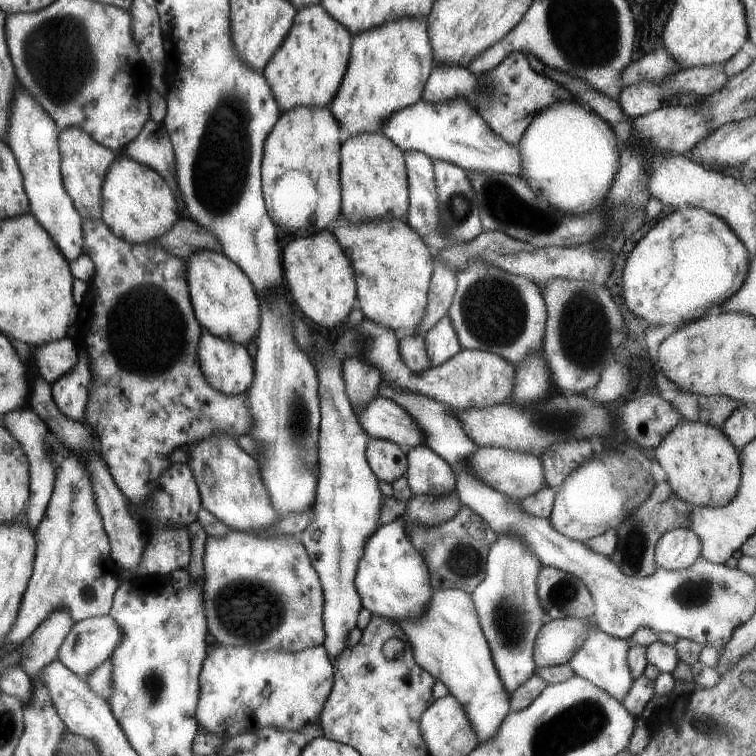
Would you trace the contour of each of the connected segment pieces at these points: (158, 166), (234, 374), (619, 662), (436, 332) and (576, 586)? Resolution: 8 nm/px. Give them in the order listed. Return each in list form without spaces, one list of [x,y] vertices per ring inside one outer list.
[[[154,120],[146,122],[142,132],[132,142],[126,144],[119,154],[148,165],[149,168],[158,172],[166,180],[166,185],[173,193],[179,213],[183,212],[185,203],[177,182],[176,154],[174,154],[170,136],[162,124],[156,124]]]
[[[204,334],[198,346],[198,363],[209,385],[226,395],[240,395],[249,390],[255,374],[255,361],[246,345]]]
[[[590,625],[587,628],[585,642],[567,664],[575,674],[606,690],[606,693],[612,694],[618,701],[623,701],[635,680],[627,662],[629,650],[628,639],[605,634],[596,625]]]
[[[446,314],[428,333],[424,336],[426,351],[431,358],[431,367],[447,362],[463,348],[460,345],[458,334],[454,329],[450,316]]]
[[[546,566],[539,573],[538,597],[546,612],[545,622],[557,619],[588,619],[594,615],[595,603],[586,584],[575,575]]]

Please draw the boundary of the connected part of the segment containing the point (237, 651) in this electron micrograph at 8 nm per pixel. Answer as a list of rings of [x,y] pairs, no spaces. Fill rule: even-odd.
[[[224,645],[208,652],[199,675],[199,698],[195,718],[209,734],[226,739],[248,731],[273,727],[280,731],[302,731],[318,723],[323,707],[334,687],[335,669],[323,645],[304,651],[289,652],[281,648],[253,651],[248,646]]]

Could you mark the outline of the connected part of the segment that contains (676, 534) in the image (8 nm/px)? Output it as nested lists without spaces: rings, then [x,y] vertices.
[[[690,529],[665,532],[656,544],[655,559],[660,568],[684,570],[701,557],[702,546],[697,534]]]

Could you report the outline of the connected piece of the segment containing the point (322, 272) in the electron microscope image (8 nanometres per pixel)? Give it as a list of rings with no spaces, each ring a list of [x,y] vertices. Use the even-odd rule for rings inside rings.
[[[332,228],[301,238],[294,238],[282,250],[282,266],[292,300],[316,324],[333,328],[349,316],[357,298],[354,270],[342,248],[332,236]]]

